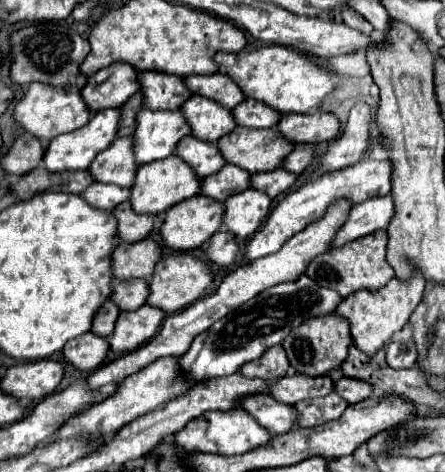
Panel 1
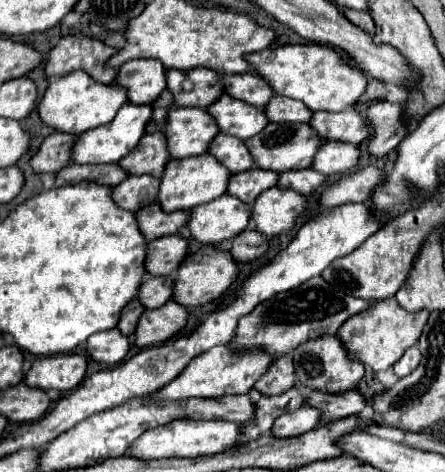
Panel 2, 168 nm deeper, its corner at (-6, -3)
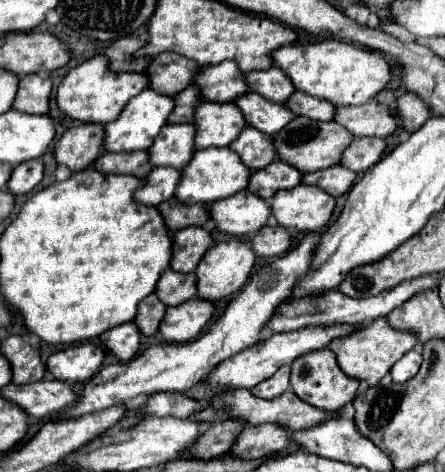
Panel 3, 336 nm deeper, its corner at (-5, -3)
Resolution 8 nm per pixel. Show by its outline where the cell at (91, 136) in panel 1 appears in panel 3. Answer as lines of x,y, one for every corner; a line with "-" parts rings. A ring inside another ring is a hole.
146,88
142,90
138,96
134,96
130,100
130,104
124,106
122,114
118,116
118,120
110,122
104,126
104,150
106,152
136,152
136,150
146,150
154,136
160,132
160,128
166,124
168,114
172,112
172,104
174,100
170,96
162,96
156,94
154,90

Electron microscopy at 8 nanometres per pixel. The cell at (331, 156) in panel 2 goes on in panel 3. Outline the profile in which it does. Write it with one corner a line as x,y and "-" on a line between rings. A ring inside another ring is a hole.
354,138
352,144
342,152
340,166
352,172
366,172
380,160
384,148
384,138

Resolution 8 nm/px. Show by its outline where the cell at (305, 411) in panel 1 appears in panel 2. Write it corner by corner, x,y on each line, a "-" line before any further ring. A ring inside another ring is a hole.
303,406
295,412
285,412
273,422
271,434
275,434
277,438
301,436
303,432
309,432
319,424
319,414
321,412
317,408
309,408
309,406

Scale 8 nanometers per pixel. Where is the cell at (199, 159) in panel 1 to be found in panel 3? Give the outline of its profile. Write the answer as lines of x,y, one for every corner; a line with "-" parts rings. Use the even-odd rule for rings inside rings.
246,126
228,148
236,152
240,160
252,170
264,168
274,160
274,148
270,148
270,136
250,126

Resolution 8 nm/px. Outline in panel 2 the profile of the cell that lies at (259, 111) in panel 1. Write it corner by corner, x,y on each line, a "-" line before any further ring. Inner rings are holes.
273,96
265,106
265,114
271,122
311,122
313,112
303,108
297,100
287,100
283,96

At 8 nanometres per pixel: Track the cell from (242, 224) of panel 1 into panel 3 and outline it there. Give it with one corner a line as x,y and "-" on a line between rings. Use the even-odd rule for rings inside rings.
298,184
290,190
278,190
272,198
272,216
290,232
322,230
334,210
334,198
316,186

